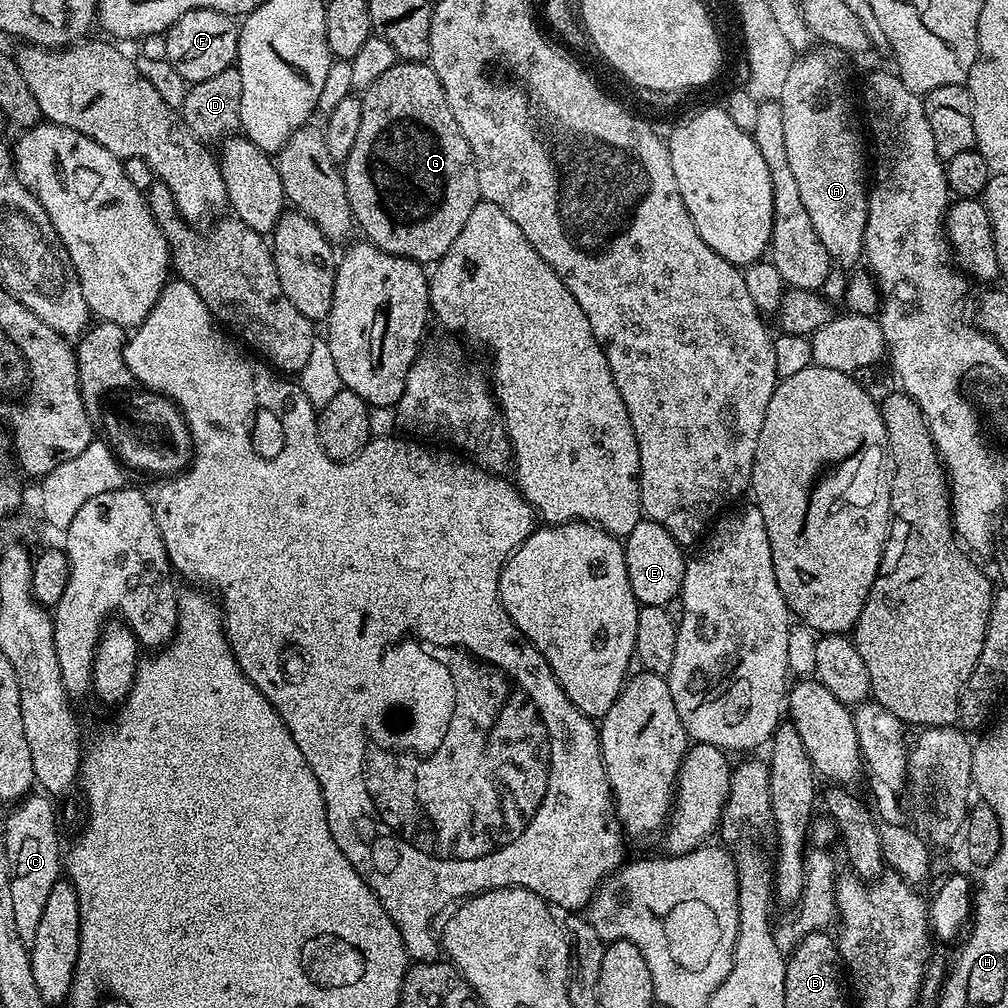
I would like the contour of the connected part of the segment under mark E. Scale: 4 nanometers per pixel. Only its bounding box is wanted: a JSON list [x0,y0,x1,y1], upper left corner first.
[623,518,686,606]

